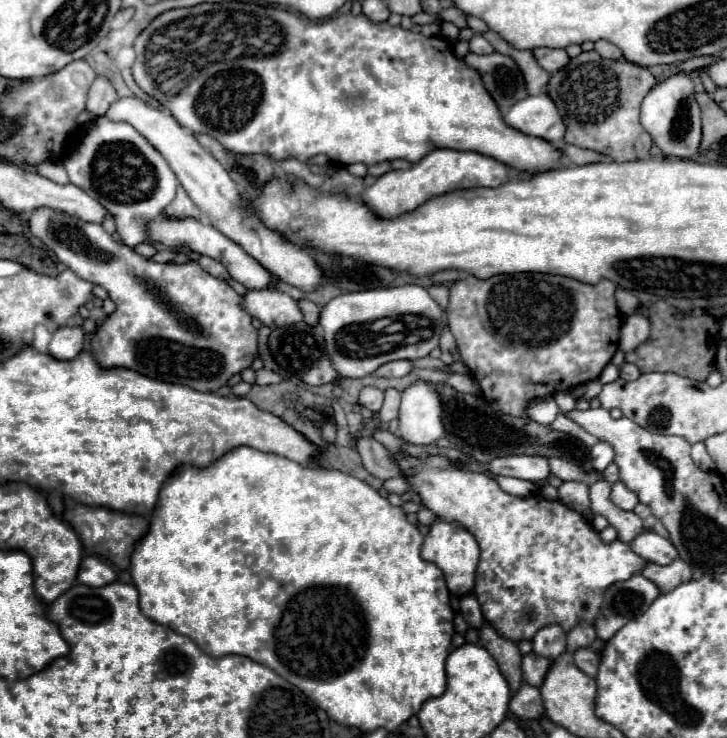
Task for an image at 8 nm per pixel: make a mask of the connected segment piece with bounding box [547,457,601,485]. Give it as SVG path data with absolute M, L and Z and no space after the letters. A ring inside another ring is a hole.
M551 457L547 461L549 461L549 467L551 467L551 473L557 475L559 479L563 479L563 481L581 481L581 483L591 485L601 477L601 473L597 473L597 471L595 473L585 473L581 467L573 465L573 463L565 461L565 459Z

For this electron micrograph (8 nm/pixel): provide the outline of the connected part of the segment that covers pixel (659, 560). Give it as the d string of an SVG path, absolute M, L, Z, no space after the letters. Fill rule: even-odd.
M643 531L643 535L637 535L629 547L645 561L653 561L657 565L669 565L673 559L677 559L677 549L673 543L653 531Z

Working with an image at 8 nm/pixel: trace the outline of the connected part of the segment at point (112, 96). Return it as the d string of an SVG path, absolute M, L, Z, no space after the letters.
M97 77L89 89L87 111L95 117L103 117L113 101L117 101L115 87L111 85L111 81L107 77Z

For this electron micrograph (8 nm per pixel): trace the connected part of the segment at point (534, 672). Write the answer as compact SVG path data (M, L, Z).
M527 653L523 655L521 659L521 667L523 667L523 681L533 685L533 687L539 687L543 683L543 677L547 673L551 665L551 659L545 659L545 657L539 657L535 653Z

